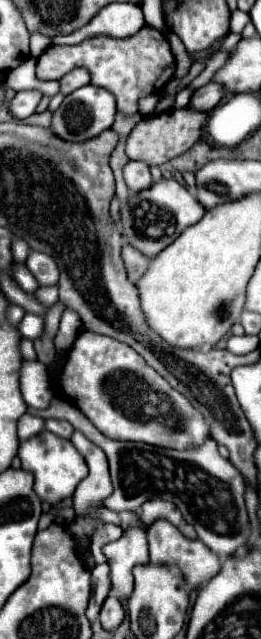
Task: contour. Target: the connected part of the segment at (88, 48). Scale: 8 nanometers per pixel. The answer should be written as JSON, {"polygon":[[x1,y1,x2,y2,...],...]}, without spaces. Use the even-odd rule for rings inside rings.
{"polygon":[[144,26,136,32,136,36,128,36,124,40,112,40,112,36,92,36,76,46,52,44,38,58,36,76,40,80,60,80,74,68,86,68,90,72,90,84,112,92,116,98,116,110,126,116,134,116,140,114,140,98,160,92,170,78,174,78,176,60,164,34]]}

